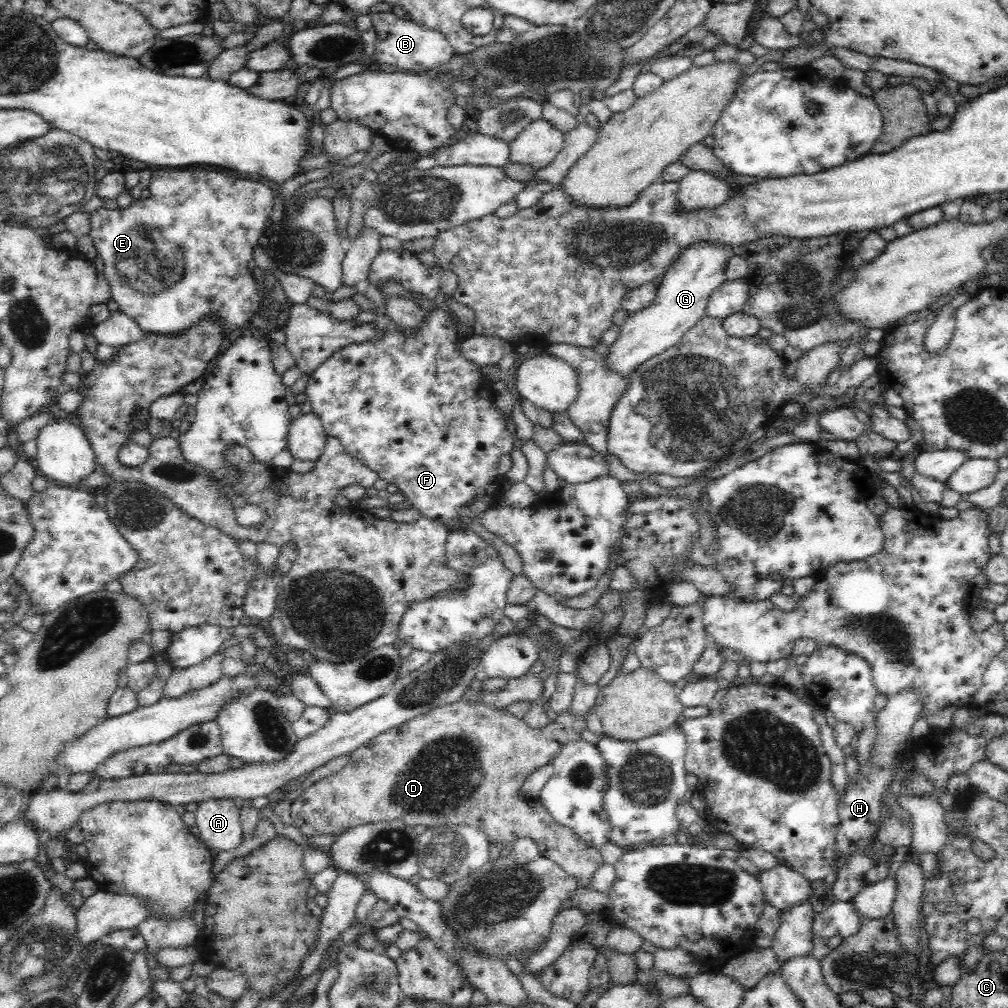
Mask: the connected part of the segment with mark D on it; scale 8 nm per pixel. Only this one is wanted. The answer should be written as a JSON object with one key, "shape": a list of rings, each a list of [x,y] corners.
{"shape":[[[464,701],[444,704],[424,714],[412,716],[349,753],[345,766],[316,781],[292,800],[291,825],[306,837],[323,834],[340,836],[358,825],[396,820],[412,828],[468,825],[480,829],[488,846],[494,844],[500,851],[513,846],[518,839],[530,838],[538,845],[540,856],[559,864],[580,886],[588,888],[592,874],[603,864],[598,849],[580,840],[570,828],[556,823],[544,805],[528,798],[521,791],[532,772],[550,764],[564,745],[580,739],[580,734],[586,729],[586,721],[578,719],[571,710],[559,714],[555,722],[548,723],[544,728],[532,729],[524,719],[510,715],[506,709],[485,708],[478,703],[470,705]]]}

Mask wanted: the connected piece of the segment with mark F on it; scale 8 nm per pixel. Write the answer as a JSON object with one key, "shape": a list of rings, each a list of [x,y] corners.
{"shape":[[[434,308],[432,312],[426,312],[426,318],[423,318],[423,321],[420,322],[418,332],[412,334],[412,336],[410,334],[404,336],[404,332],[400,332],[396,328],[397,324],[390,317],[378,316],[374,324],[376,324],[378,331],[382,333],[382,338],[377,339],[375,343],[352,343],[351,345],[346,345],[333,352],[331,357],[328,357],[311,372],[304,392],[308,402],[310,402],[312,412],[315,412],[316,417],[320,419],[327,436],[340,439],[348,454],[357,458],[362,464],[367,465],[370,470],[378,473],[379,478],[384,480],[386,484],[392,484],[392,482],[396,484],[399,490],[404,492],[408,502],[412,502],[412,507],[416,508],[418,512],[426,514],[428,518],[433,518],[433,520],[441,524],[446,524],[446,526],[462,528],[464,526],[462,524],[464,518],[476,520],[476,516],[470,516],[470,514],[478,514],[478,510],[486,510],[486,506],[482,506],[482,502],[488,502],[488,500],[494,502],[494,496],[498,496],[494,488],[496,488],[496,478],[498,478],[499,458],[510,453],[512,448],[514,448],[514,434],[506,427],[505,416],[502,411],[498,408],[496,410],[486,410],[486,408],[490,408],[494,404],[492,396],[476,394],[486,384],[484,378],[480,378],[481,368],[478,368],[478,365],[465,359],[462,355],[456,354],[454,346],[460,340],[460,336],[454,330],[454,324],[450,324],[448,316],[440,308]]]}

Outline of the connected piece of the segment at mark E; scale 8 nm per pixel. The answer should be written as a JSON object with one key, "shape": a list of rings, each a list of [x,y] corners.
{"shape":[[[194,168],[198,168],[198,170],[172,170],[172,172],[158,170],[158,172],[152,172],[148,187],[152,192],[150,198],[136,199],[127,208],[106,209],[101,207],[88,212],[88,218],[90,219],[88,235],[90,235],[90,240],[96,248],[98,256],[102,259],[104,278],[108,280],[108,285],[110,285],[112,300],[118,304],[120,312],[127,314],[138,323],[144,334],[180,335],[188,328],[195,326],[200,318],[205,318],[208,314],[217,314],[217,318],[223,320],[226,331],[231,335],[236,335],[249,325],[249,320],[262,309],[262,288],[254,282],[254,277],[248,268],[248,262],[252,260],[252,250],[254,250],[256,242],[260,240],[264,224],[266,224],[266,220],[272,212],[272,204],[274,204],[273,191],[262,182],[252,182],[252,179],[248,178],[234,178],[227,171]]]}

